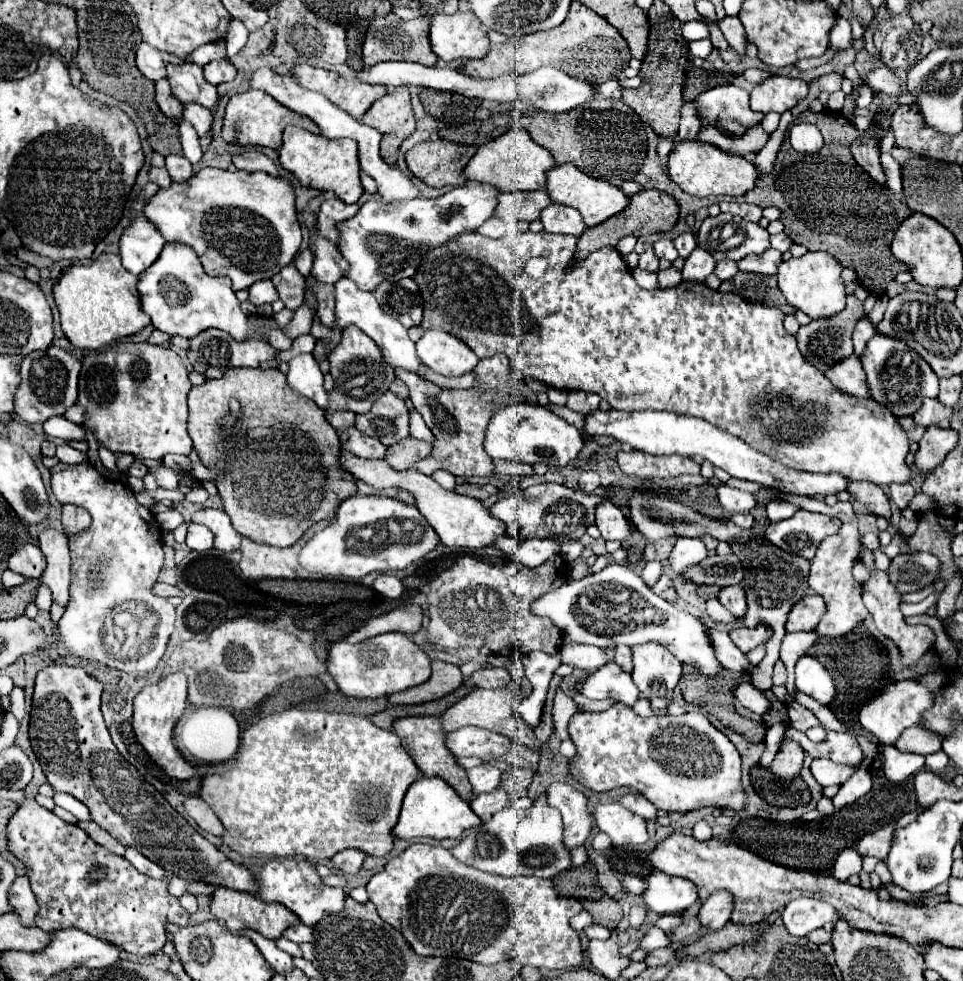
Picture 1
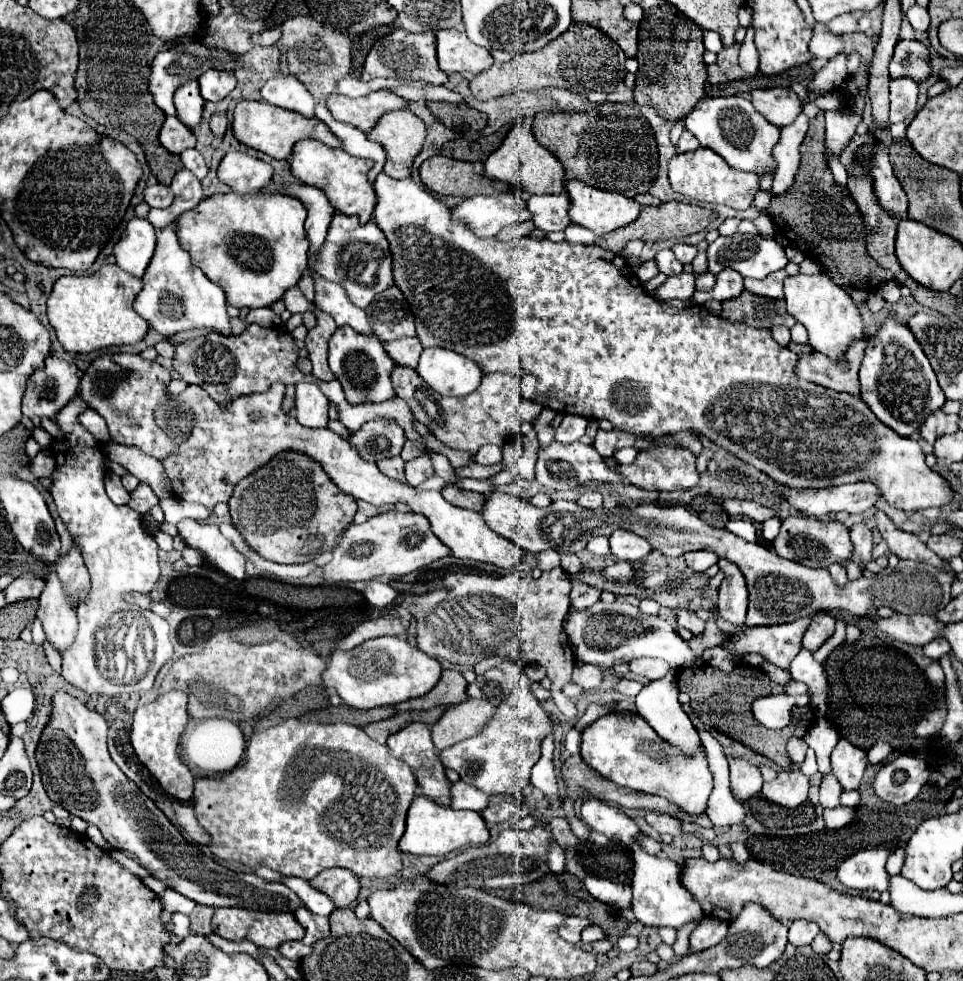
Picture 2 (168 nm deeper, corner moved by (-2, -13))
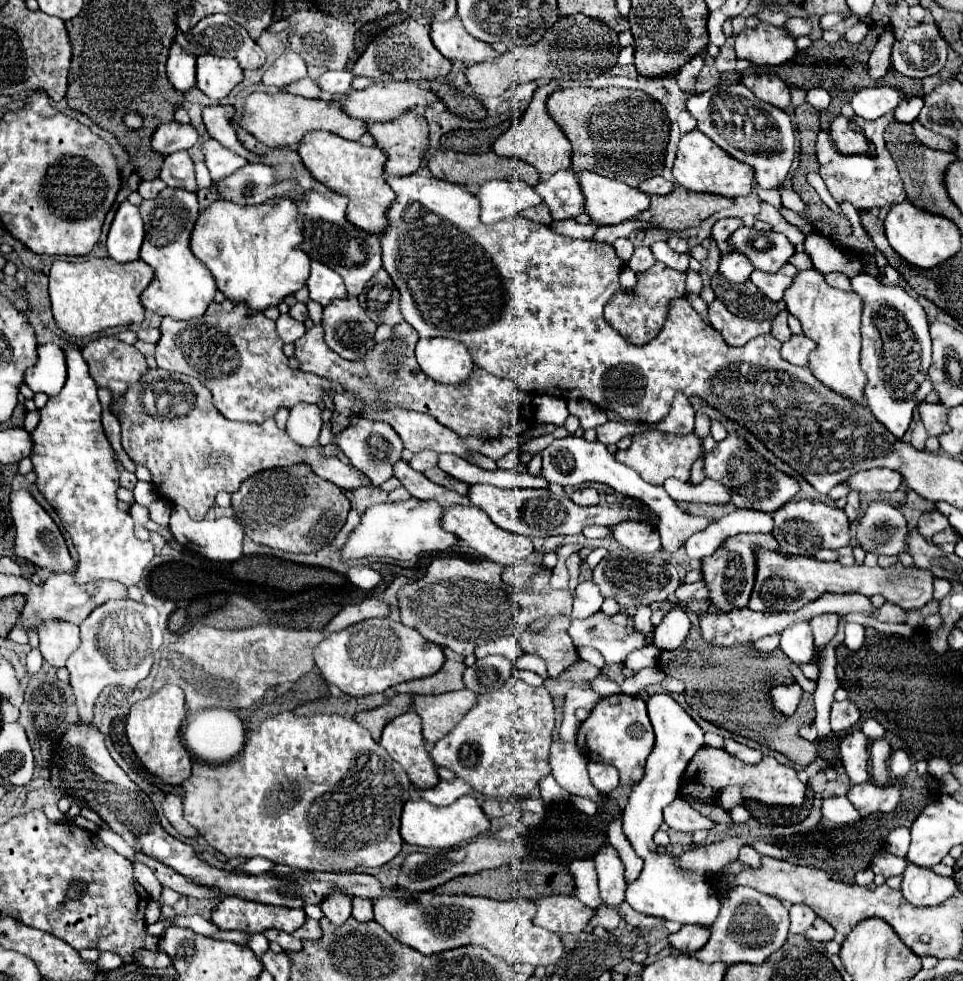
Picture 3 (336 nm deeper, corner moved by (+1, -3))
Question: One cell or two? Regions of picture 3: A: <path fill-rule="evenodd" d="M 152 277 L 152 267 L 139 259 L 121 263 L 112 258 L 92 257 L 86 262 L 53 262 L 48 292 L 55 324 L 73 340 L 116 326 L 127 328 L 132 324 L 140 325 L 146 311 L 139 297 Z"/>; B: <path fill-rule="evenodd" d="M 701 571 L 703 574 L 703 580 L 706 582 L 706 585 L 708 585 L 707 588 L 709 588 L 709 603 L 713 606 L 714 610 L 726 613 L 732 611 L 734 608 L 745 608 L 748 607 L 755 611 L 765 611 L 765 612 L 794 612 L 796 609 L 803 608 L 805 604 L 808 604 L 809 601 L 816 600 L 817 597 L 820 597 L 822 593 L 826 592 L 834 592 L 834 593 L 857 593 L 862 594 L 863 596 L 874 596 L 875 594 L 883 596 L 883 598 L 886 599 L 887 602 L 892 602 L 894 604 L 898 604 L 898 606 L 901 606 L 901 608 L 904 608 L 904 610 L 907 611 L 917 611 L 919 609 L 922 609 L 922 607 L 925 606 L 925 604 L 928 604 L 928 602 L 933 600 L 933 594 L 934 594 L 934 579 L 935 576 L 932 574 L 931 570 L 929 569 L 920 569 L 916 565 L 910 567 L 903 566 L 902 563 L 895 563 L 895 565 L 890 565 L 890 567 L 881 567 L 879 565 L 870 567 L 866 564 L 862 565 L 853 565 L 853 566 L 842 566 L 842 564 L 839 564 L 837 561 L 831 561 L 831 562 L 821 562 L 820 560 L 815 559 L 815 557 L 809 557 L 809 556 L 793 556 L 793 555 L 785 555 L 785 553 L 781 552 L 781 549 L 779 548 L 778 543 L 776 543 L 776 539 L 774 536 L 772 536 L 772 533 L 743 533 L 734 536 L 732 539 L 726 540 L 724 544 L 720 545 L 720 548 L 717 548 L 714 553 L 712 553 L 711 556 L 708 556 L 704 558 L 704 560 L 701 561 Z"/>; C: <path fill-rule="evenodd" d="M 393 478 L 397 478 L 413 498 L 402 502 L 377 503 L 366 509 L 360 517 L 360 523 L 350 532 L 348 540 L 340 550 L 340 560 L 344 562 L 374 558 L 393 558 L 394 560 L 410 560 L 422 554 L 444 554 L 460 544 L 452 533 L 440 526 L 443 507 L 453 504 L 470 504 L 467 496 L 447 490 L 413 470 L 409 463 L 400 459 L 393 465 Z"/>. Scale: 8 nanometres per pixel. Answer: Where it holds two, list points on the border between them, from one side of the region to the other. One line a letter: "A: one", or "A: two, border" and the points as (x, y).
A: one
B: two, border (780, 551), (761, 546), (754, 550), (755, 576), (747, 606)
C: two, border (413, 497), (426, 500), (432, 499), (442, 507)

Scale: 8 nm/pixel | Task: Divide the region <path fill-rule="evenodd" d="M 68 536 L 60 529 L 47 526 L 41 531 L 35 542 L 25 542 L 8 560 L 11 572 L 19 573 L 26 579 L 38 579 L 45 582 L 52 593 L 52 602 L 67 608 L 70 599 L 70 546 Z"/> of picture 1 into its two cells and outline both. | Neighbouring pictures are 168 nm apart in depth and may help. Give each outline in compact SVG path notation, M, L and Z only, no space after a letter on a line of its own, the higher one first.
M47 526L36 538L35 543L46 557L46 569L40 580L52 593L52 602L67 608L70 599L70 546L68 536L60 529Z
M25 542L8 560L11 572L19 573L26 579L38 579L46 569L46 557L35 542Z

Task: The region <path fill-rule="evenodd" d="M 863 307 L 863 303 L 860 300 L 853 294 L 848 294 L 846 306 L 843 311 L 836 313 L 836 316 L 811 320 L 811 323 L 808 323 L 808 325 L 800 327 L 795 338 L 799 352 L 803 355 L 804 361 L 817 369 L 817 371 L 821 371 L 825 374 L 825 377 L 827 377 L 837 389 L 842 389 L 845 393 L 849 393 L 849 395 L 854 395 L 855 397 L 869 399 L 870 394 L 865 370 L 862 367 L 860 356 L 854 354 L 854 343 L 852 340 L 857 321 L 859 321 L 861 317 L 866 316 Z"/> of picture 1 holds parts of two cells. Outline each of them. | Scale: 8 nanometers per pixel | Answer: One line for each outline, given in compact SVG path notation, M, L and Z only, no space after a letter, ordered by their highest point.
M848 294L845 309L836 313L836 316L811 320L811 323L808 323L808 325L800 327L795 338L804 361L824 374L832 364L836 364L853 355L853 332L857 321L861 317L866 316L863 307L863 303L860 300L853 294Z
M850 355L843 361L832 364L824 374L837 389L842 389L845 393L855 397L870 398L866 374L860 356Z

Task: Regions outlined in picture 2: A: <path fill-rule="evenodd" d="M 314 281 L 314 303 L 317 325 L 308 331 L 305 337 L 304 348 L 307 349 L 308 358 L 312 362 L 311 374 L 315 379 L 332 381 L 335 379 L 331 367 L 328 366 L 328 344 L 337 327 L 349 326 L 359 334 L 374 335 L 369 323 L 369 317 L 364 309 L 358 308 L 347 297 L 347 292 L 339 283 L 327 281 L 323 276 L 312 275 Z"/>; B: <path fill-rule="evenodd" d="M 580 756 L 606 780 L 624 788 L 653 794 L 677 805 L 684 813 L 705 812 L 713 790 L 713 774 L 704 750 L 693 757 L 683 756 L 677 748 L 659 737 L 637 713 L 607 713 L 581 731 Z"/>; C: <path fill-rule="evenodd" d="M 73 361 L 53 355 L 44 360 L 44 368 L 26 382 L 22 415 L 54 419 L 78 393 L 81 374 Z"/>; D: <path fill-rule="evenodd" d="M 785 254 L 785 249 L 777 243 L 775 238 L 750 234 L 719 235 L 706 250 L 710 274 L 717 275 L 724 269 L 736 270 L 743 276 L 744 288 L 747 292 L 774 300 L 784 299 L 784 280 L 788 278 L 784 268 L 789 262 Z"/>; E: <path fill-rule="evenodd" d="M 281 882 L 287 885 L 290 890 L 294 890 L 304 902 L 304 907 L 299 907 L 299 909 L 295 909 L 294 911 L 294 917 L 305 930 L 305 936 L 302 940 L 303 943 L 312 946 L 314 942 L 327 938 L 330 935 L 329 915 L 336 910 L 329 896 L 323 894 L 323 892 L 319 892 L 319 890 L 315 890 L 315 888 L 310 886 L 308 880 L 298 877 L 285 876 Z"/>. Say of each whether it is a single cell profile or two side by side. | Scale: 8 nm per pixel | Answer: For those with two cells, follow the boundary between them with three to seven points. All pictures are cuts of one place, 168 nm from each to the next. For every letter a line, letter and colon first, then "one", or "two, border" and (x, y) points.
A: two, border (315, 309), (318, 308), (324, 311), (337, 326)
B: one
C: one
D: two, border (783, 269), (772, 271), (760, 279), (744, 278)
E: two, border (304, 907), (315, 914), (328, 917)

